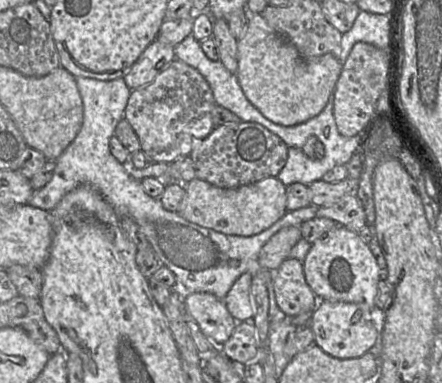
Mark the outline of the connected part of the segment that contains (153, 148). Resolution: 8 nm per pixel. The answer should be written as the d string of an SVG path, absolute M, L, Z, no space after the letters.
M174 60L150 84L131 91L125 119L137 134L141 151L154 162L171 164L178 157L190 155L194 146L212 132L215 106L212 90L202 74Z

